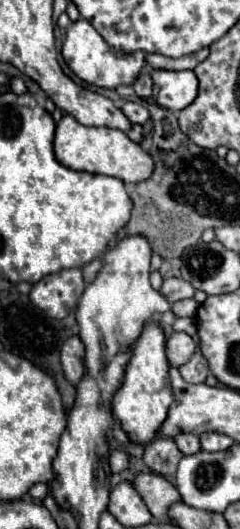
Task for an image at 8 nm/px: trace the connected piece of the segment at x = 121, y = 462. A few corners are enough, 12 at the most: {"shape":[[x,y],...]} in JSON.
{"shape":[[123,450],[109,454],[111,472],[121,472],[127,468],[127,456]]}

